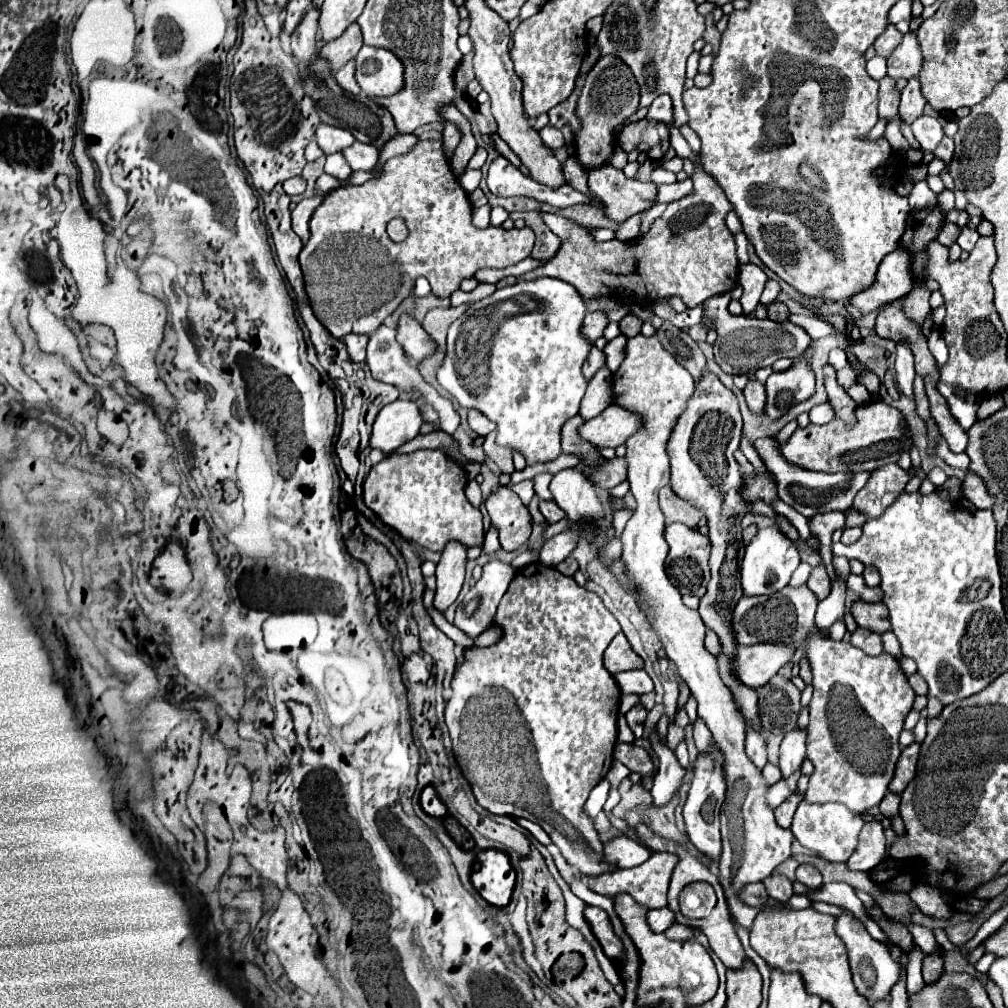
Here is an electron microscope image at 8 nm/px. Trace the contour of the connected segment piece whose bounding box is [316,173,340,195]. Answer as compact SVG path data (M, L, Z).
M324 173L318 181L316 181L316 185L324 191L324 195L326 193L330 193L332 189L336 189L336 187L340 187L340 181L336 179L336 177L332 177L332 175L328 175L328 173Z

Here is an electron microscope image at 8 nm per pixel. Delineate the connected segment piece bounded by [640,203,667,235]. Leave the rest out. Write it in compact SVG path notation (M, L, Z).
M658 203L654 205L652 209L648 211L648 213L646 213L646 217L644 217L644 221L642 221L642 231L640 231L640 235L642 235L642 233L648 229L648 227L650 227L650 223L652 223L652 221L654 221L658 215L663 213L666 206L667 204L665 203Z

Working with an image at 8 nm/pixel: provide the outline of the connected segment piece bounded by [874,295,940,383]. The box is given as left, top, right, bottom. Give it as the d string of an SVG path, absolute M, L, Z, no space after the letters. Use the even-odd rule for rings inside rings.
M906 295L884 305L878 315L876 315L876 325L874 331L884 337L884 339L892 339L896 341L908 341L908 345L912 345L912 353L914 353L914 361L916 361L916 373L920 373L922 377L932 377L932 381L938 381L938 369L936 369L936 361L928 351L926 345L926 337L922 335L920 327L910 321L904 313L904 301Z

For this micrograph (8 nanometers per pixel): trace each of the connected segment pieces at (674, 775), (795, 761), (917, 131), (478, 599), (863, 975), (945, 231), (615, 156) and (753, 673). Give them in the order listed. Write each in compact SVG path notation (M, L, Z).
M652 727L652 733L648 739L658 757L658 771L654 775L654 787L650 789L650 793L652 793L652 799L656 805L664 805L678 791L682 777L684 777L684 769L680 767L674 751L656 733L656 727Z
M794 729L790 733L784 735L782 743L780 743L780 771L782 771L782 779L790 777L794 771L800 769L804 757L806 757L806 731Z
M922 115L920 119L916 119L912 123L912 133L914 133L916 141L920 143L920 149L928 151L928 153L934 153L936 145L944 137L942 125L934 117L928 117L928 115Z
M496 559L488 561L482 567L482 577L474 587L470 587L464 601L458 605L454 625L470 637L476 637L488 629L488 625L492 625L496 607L514 575L516 569L512 565Z
M850 913L838 917L836 933L846 943L856 991L860 991L868 999L870 1005L874 1005L876 1001L884 1001L890 995L890 989L896 985L896 981L900 981L900 965L892 959L888 947L884 943L878 943L876 939L872 939L870 933L866 931L866 927L858 919L854 919Z
M944 223L942 231L940 231L940 235L938 235L938 243L950 247L950 245L958 239L958 233L960 233L960 229L958 229L954 223Z
M617 144L614 149L614 153L612 153L610 159L608 160L608 164L612 165L616 169L623 170L625 165L628 163L628 154L622 150L622 148Z
M750 645L738 647L732 659L732 673L734 677L750 687L760 689L764 687L782 665L786 665L794 655L792 645Z

